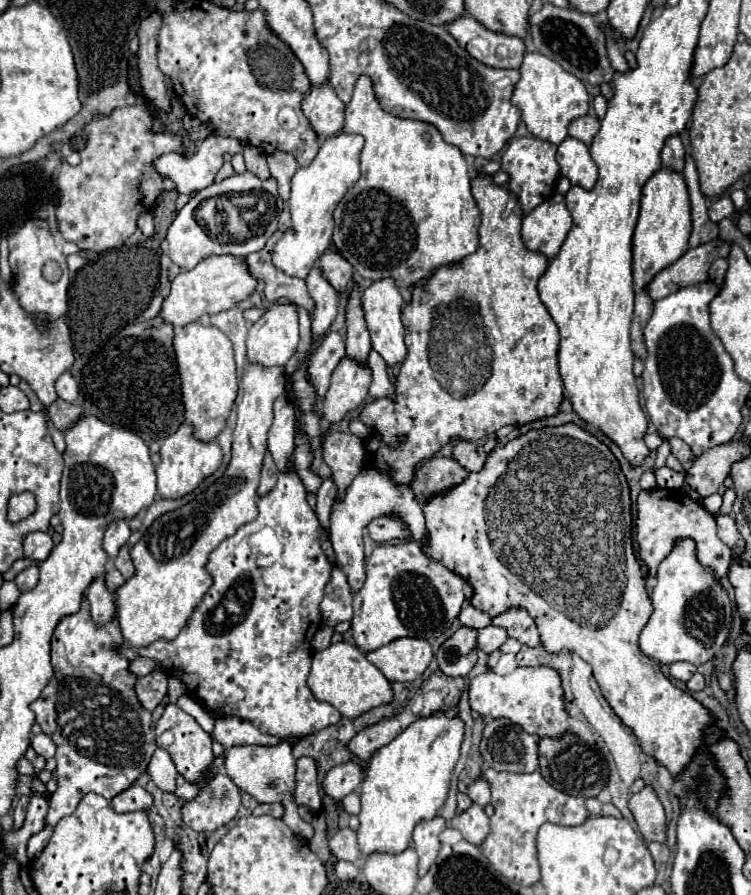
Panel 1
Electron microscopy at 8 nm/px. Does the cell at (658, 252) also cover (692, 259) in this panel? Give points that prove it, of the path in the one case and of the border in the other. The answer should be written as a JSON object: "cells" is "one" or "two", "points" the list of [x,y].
{"cells":"two","points":[[655,302],[648,293],[648,285],[660,271],[663,271],[666,267],[680,259],[689,249],[689,246]]}

